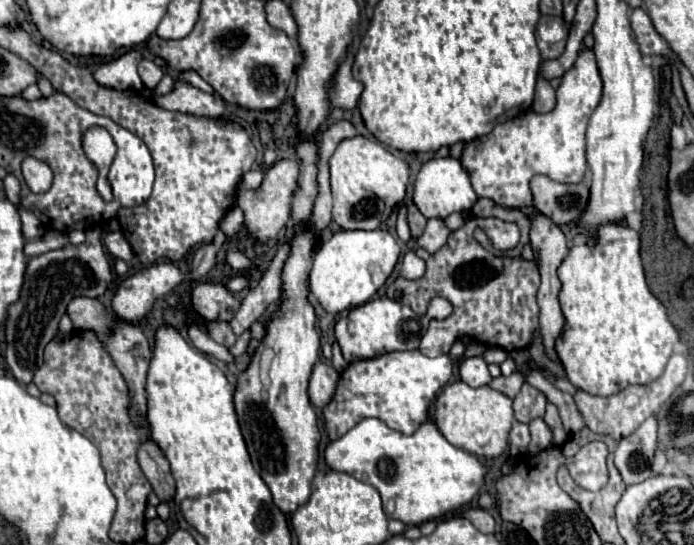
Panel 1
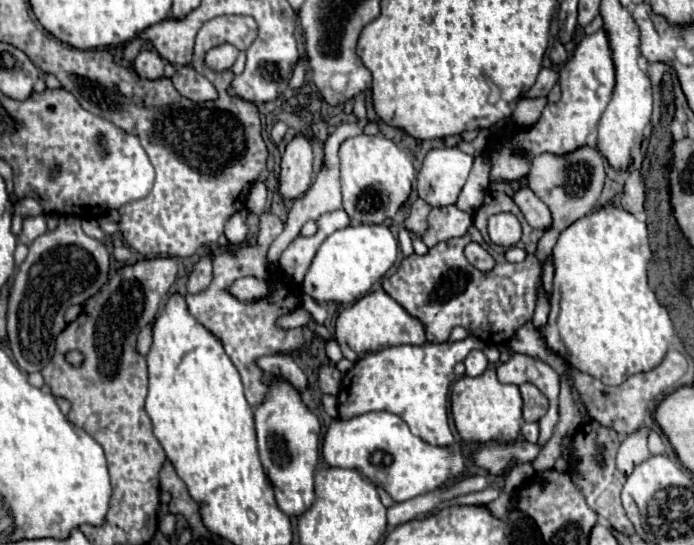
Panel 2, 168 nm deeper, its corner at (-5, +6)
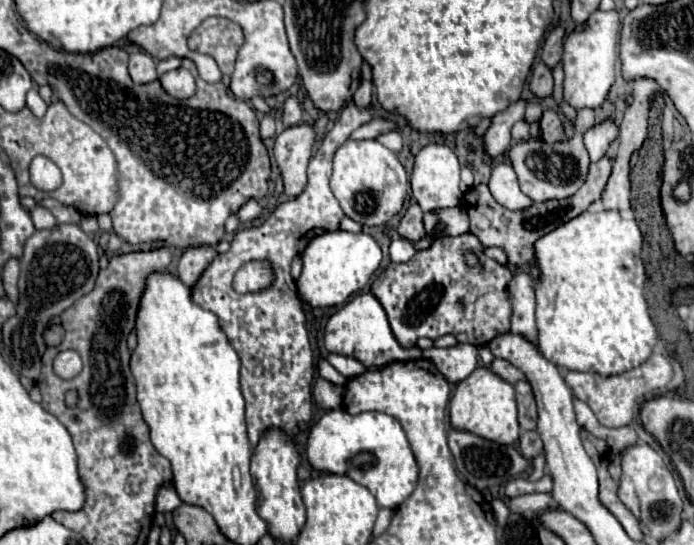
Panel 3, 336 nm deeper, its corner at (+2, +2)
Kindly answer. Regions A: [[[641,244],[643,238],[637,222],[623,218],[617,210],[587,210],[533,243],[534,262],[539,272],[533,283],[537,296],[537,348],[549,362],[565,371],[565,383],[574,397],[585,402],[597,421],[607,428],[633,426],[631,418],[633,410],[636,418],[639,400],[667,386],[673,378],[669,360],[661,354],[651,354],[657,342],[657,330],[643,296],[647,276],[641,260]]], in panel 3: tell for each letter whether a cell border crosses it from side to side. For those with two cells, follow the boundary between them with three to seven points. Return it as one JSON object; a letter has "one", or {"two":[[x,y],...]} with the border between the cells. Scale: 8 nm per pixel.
{"A":{"two":[[651,355],[635,367],[612,375],[604,376],[590,371],[565,371]]}}

